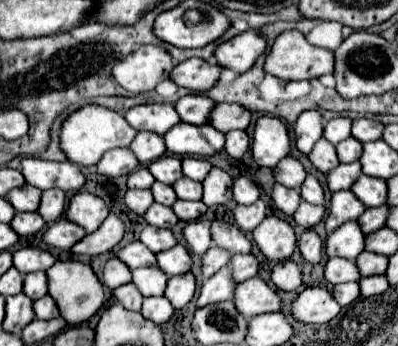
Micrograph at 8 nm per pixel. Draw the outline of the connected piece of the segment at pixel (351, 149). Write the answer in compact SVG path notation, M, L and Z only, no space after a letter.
M350 136L348 140L342 140L342 142L336 146L336 152L338 152L340 162L354 162L354 160L360 160L362 144L360 144L360 140L356 140L354 136Z

